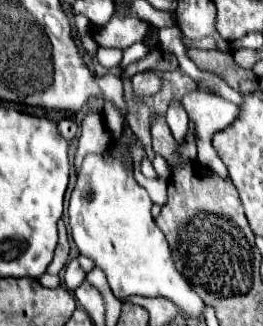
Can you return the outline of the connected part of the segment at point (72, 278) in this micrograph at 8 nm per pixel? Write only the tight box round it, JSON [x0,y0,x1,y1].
[64,260,86,292]

